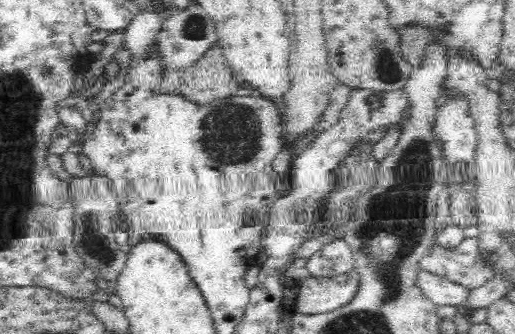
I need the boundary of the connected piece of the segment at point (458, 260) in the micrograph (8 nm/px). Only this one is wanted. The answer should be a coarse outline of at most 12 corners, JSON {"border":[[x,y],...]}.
{"border":[[478,237],[446,248],[435,240],[419,268],[479,288],[495,274],[478,257]]}

